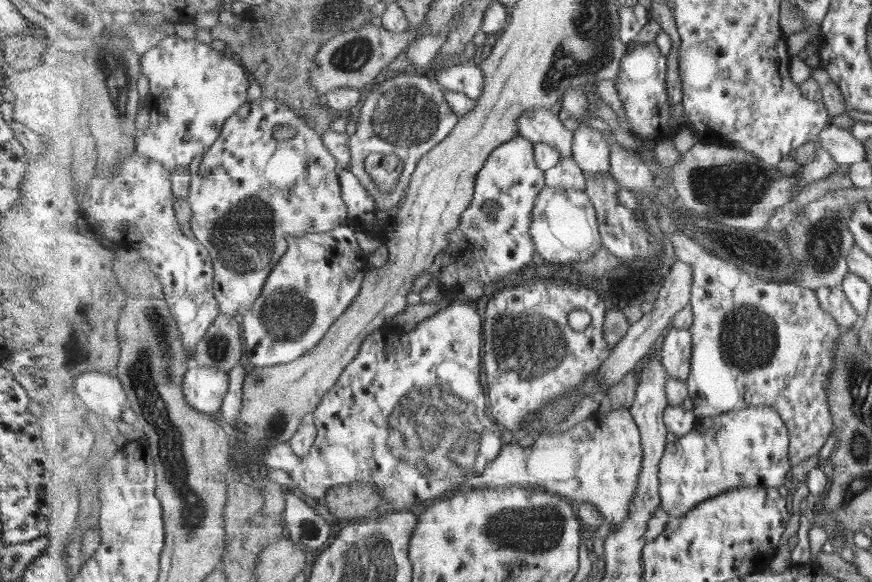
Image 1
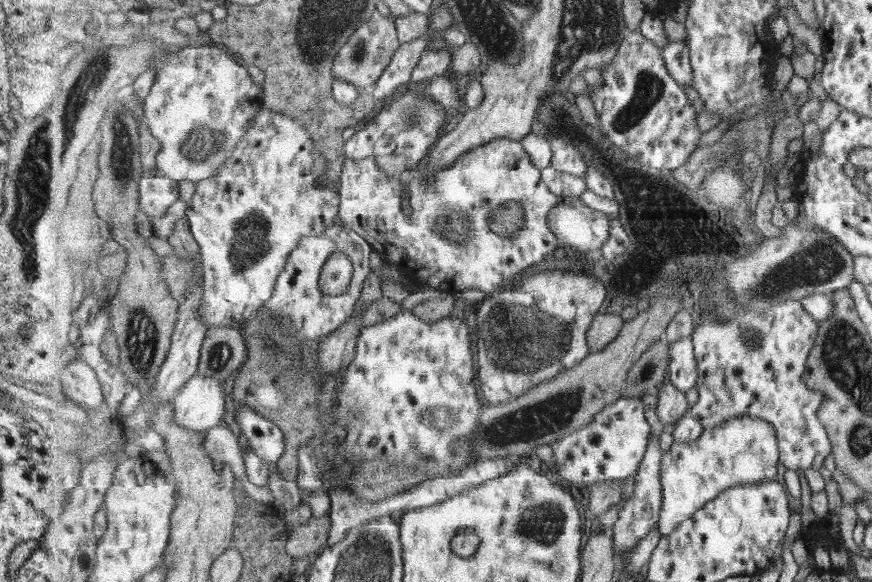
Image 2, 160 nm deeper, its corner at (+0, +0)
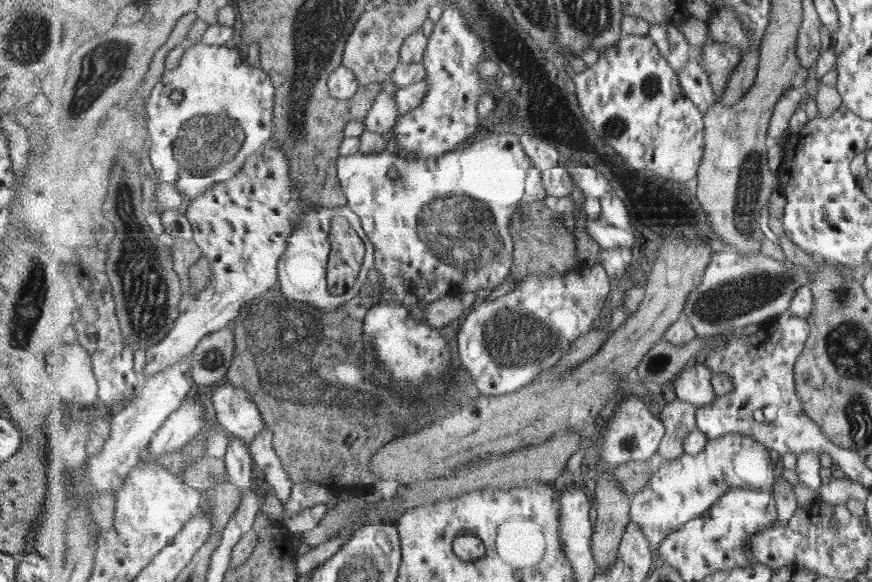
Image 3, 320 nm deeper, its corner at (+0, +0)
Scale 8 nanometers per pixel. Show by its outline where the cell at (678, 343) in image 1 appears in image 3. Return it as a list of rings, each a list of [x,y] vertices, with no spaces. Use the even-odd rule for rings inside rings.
[[[705,364],[686,366],[675,380],[677,397],[698,407],[709,406],[718,397],[711,384],[712,372]]]

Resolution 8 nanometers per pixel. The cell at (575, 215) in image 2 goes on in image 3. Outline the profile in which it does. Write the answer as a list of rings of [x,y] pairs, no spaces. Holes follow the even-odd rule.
[[[602,216],[595,221],[587,221],[585,226],[586,231],[604,249],[633,248],[633,244],[635,244],[633,232],[627,232],[627,230],[607,222]]]

